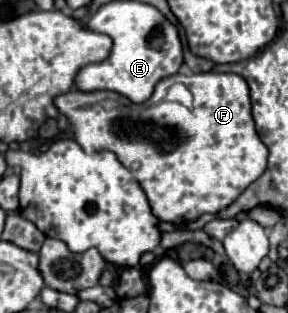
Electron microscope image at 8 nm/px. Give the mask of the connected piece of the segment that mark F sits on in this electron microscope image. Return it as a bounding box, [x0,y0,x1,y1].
[54,72,268,222]

